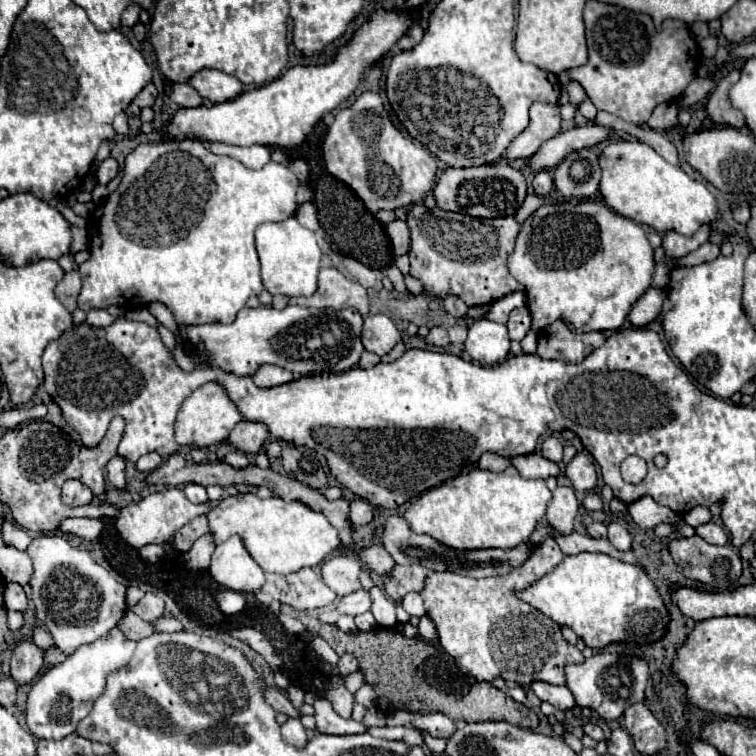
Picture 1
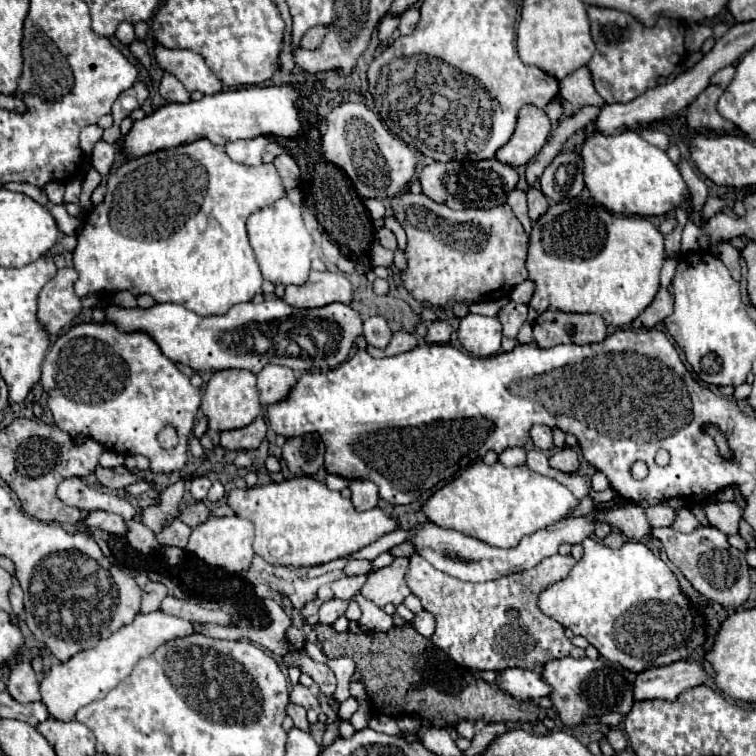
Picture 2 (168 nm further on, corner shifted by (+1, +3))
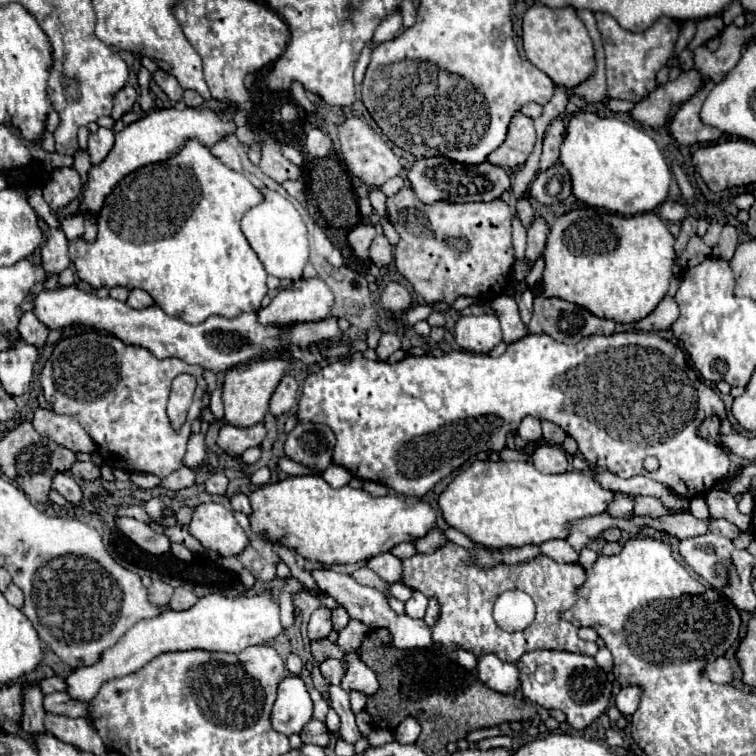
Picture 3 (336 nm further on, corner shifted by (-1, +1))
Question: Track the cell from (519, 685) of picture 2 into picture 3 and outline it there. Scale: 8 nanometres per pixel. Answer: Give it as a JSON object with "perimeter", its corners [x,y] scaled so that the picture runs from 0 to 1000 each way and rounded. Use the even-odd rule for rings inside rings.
{"perimeter":[[[655,865],[631,868],[631,894],[657,915],[684,918],[687,886],[679,878],[660,873]]]}

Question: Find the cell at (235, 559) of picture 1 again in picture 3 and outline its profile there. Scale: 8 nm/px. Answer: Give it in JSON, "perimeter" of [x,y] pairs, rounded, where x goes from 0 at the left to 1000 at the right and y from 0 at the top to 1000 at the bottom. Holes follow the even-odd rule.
{"perimeter":[[[290,664],[258,669],[250,706],[292,735],[313,735],[329,720],[329,712],[308,685],[308,677]]]}

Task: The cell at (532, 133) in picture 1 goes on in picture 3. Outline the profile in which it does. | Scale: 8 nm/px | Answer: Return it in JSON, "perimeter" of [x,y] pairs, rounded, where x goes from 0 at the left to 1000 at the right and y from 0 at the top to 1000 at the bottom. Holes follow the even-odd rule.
{"perimeter":[[[684,148],[673,164],[668,188],[644,206],[644,214],[663,220],[663,222],[692,220],[708,193],[708,185],[710,185],[710,177],[705,169],[705,159]]]}

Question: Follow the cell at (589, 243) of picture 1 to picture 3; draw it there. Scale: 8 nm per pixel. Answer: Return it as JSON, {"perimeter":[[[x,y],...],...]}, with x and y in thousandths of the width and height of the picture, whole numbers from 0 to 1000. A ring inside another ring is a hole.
{"perimeter":[[[766,275],[737,286],[718,333],[718,386],[776,407],[792,421],[835,429],[877,397],[890,368],[893,315],[866,280],[821,286],[798,275]]]}

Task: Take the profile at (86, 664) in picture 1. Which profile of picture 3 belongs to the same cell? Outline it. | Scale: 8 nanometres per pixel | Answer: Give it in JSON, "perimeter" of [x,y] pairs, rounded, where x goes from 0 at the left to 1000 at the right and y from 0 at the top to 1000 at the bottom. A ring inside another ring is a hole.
{"perimeter":[[[356,780],[340,783],[340,786],[319,786],[319,788],[300,788],[295,783],[282,783],[269,788],[258,802],[242,810],[218,807],[216,812],[187,820],[176,831],[165,836],[165,841],[144,860],[136,862],[134,873],[123,881],[102,884],[89,897],[89,915],[102,926],[123,926],[131,915],[134,905],[168,894],[173,889],[181,889],[189,884],[197,873],[216,862],[237,862],[237,860],[274,860],[274,862],[306,862],[316,865],[327,854],[335,852],[351,852],[361,844],[366,844],[374,836],[372,820],[369,820],[369,799],[361,791]]]}

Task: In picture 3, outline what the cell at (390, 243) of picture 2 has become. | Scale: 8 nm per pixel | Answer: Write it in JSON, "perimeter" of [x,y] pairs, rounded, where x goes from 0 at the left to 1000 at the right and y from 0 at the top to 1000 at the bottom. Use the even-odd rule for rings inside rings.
{"perimeter":[[[499,310],[496,317],[491,320],[491,325],[488,325],[488,341],[501,354],[512,352],[520,344],[520,325],[515,323],[515,317],[507,310]]]}

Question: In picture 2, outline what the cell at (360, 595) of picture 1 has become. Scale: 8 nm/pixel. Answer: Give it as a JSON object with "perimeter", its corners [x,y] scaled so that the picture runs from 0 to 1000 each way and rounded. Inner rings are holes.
{"perimeter":[[[448,791],[433,794],[422,807],[422,823],[425,825],[440,825],[448,815],[456,812],[459,804],[462,804],[462,794],[448,794]]]}

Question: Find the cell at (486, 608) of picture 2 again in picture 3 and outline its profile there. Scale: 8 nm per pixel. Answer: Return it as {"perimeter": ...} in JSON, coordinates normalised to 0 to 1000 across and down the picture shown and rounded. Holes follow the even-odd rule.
{"perimeter":[[[591,717],[573,733],[549,733],[533,741],[533,772],[546,780],[560,783],[567,791],[578,791],[583,802],[583,815],[573,828],[573,847],[583,852],[591,862],[602,857],[615,857],[628,868],[652,862],[668,876],[687,873],[694,862],[724,857],[724,860],[750,860],[774,868],[787,868],[790,852],[774,849],[763,841],[763,831],[755,823],[739,817],[739,810],[755,804],[766,786],[763,780],[774,770],[774,754],[769,746],[742,746],[724,735],[710,735],[697,746],[657,746],[655,751],[636,751],[623,741],[620,728]],[[668,780],[697,783],[708,802],[710,815],[689,836],[668,836],[652,820],[652,794]]]}

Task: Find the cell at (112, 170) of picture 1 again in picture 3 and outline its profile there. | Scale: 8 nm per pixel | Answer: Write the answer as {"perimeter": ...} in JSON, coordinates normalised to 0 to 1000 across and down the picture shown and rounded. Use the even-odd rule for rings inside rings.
{"perimeter":[[[131,169],[128,175],[118,177],[115,201],[120,206],[120,217],[136,214],[147,196],[149,196],[149,175],[144,169]]]}

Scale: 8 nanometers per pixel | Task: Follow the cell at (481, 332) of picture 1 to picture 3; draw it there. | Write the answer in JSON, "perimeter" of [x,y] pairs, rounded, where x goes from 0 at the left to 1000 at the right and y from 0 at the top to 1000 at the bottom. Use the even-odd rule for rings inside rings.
{"perimeter":[[[655,415],[639,418],[610,418],[602,429],[602,452],[631,468],[644,468],[663,452],[663,431]]]}

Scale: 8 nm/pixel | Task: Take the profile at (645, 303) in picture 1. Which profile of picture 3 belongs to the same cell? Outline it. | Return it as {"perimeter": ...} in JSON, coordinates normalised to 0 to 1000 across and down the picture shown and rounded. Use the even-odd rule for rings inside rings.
{"perimeter":[[[880,392],[858,418],[840,426],[840,434],[843,437],[872,439],[872,437],[882,437],[896,421],[898,421],[898,407],[896,407],[893,397],[888,392]]]}

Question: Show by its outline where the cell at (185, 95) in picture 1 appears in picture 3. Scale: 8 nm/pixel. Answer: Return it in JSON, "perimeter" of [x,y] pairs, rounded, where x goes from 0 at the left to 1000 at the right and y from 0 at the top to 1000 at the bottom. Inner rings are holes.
{"perimeter":[[[208,93],[208,95],[202,98],[202,103],[205,103],[208,114],[210,114],[221,127],[224,127],[224,132],[234,135],[234,132],[239,132],[239,130],[242,130],[242,116],[239,116],[239,114],[237,114],[237,108],[231,106],[231,101],[226,101],[224,95]]]}

